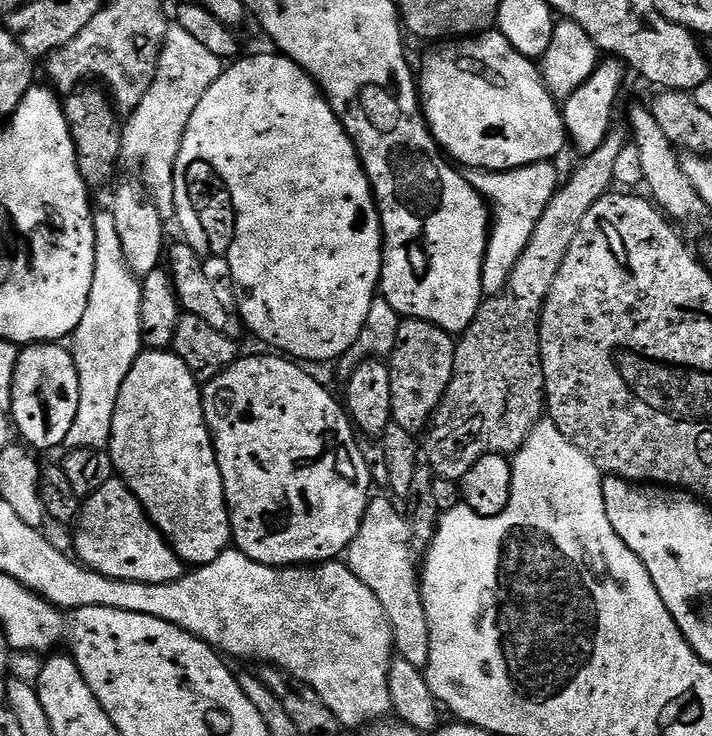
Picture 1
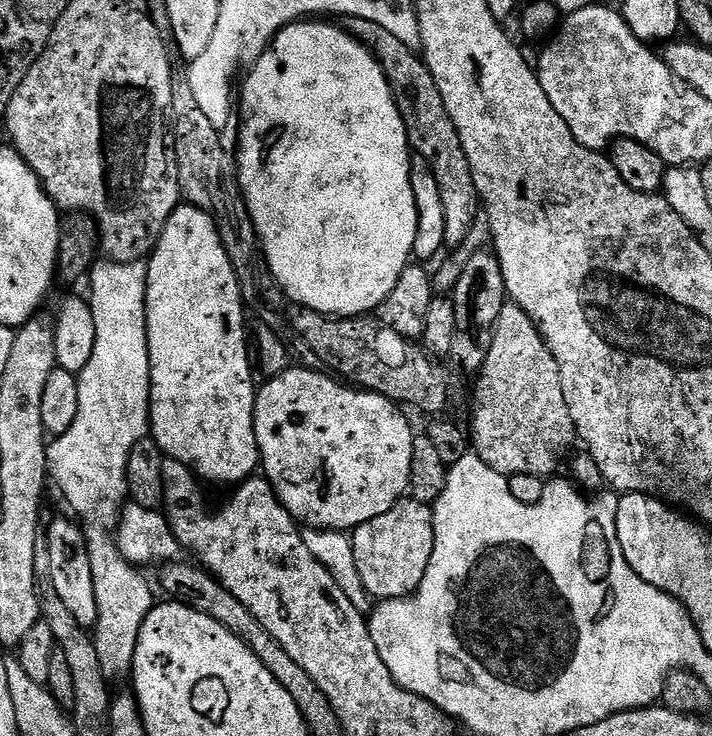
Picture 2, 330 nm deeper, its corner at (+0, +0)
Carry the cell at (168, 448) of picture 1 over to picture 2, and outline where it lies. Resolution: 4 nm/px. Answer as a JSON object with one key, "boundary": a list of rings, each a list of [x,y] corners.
{"boundary":[[[181,203],[179,208],[170,214],[166,226],[160,232],[159,238],[146,260],[148,277],[146,278],[146,330],[148,331],[148,349],[150,350],[150,402],[152,414],[150,417],[150,436],[156,441],[161,453],[169,460],[182,462],[192,472],[196,473],[201,481],[209,480],[212,484],[232,484],[239,486],[253,475],[252,472],[261,467],[260,451],[254,430],[254,410],[256,409],[257,381],[252,374],[252,367],[248,361],[248,333],[246,331],[245,302],[240,295],[238,278],[235,276],[234,266],[227,257],[215,226],[208,215],[194,205]]]}

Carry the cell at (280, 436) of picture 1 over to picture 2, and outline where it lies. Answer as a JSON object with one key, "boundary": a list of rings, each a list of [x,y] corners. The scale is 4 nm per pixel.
{"boundary":[[[297,366],[289,367],[288,371],[267,381],[257,391],[254,430],[260,451],[262,472],[268,483],[272,485],[272,489],[276,491],[280,505],[290,513],[297,525],[304,528],[324,528],[327,532],[348,532],[370,522],[370,518],[378,518],[378,514],[386,514],[386,510],[390,510],[395,504],[400,503],[402,497],[408,492],[408,483],[410,482],[410,458],[412,457],[414,429],[408,425],[407,418],[399,411],[403,412],[393,401],[387,400],[385,396],[380,396],[376,392],[361,390],[324,372],[314,372]]]}

